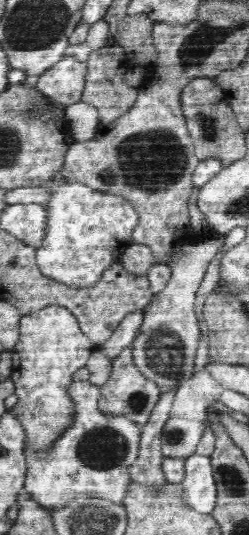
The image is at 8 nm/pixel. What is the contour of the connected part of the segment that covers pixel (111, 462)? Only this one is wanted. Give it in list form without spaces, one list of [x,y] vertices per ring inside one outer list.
[[[73,381],[67,386],[68,400],[72,402],[72,419],[69,428],[45,449],[43,453],[25,453],[27,462],[25,492],[43,508],[63,508],[69,500],[84,496],[103,498],[117,504],[123,503],[130,494],[132,478],[130,467],[139,458],[142,444],[142,428],[123,415],[106,415],[98,407],[99,387],[91,381]]]

